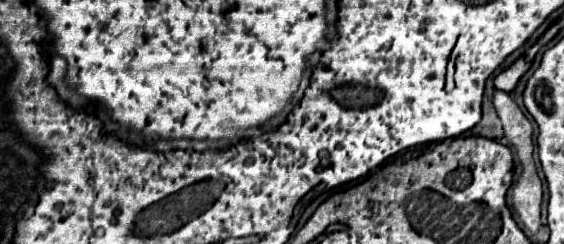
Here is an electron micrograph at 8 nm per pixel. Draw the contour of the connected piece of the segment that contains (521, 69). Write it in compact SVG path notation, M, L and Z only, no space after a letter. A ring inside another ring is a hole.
M519 57L517 61L513 61L507 69L503 69L503 71L493 79L495 87L501 89L501 91L511 91L511 89L517 85L517 81L521 79L521 75L529 69L529 65L531 65L531 59L529 59L529 57Z

